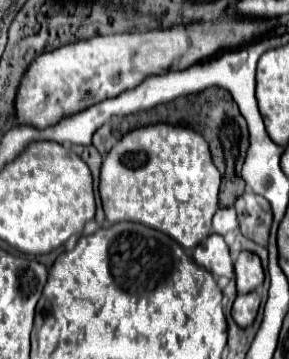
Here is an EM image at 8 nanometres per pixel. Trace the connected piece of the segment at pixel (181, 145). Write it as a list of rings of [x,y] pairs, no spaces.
[[[163,122],[127,132],[103,158],[99,174],[99,194],[109,224],[123,220],[141,222],[149,228],[173,236],[183,248],[195,248],[211,234],[211,218],[219,207],[220,184],[221,174],[211,160],[209,146],[203,136],[191,128],[171,126]]]

